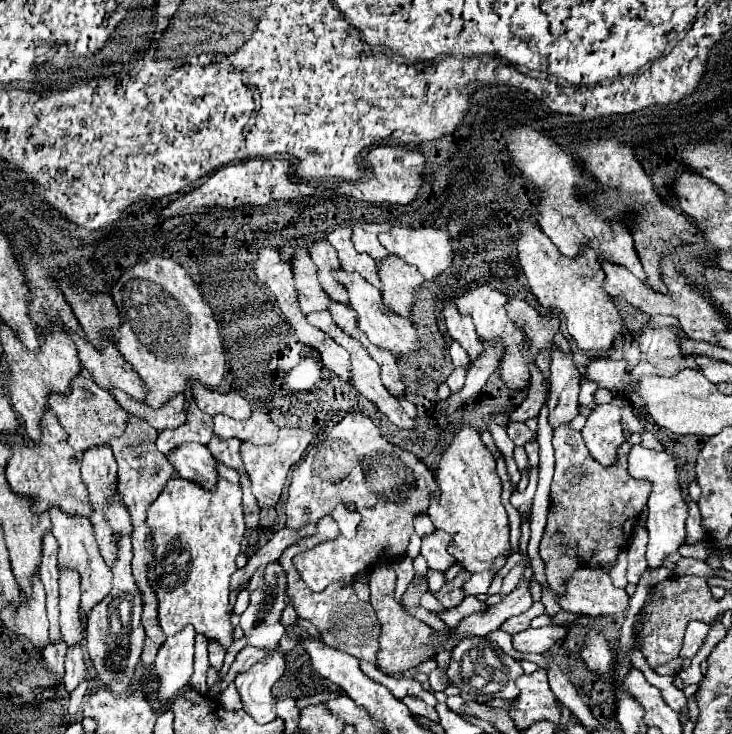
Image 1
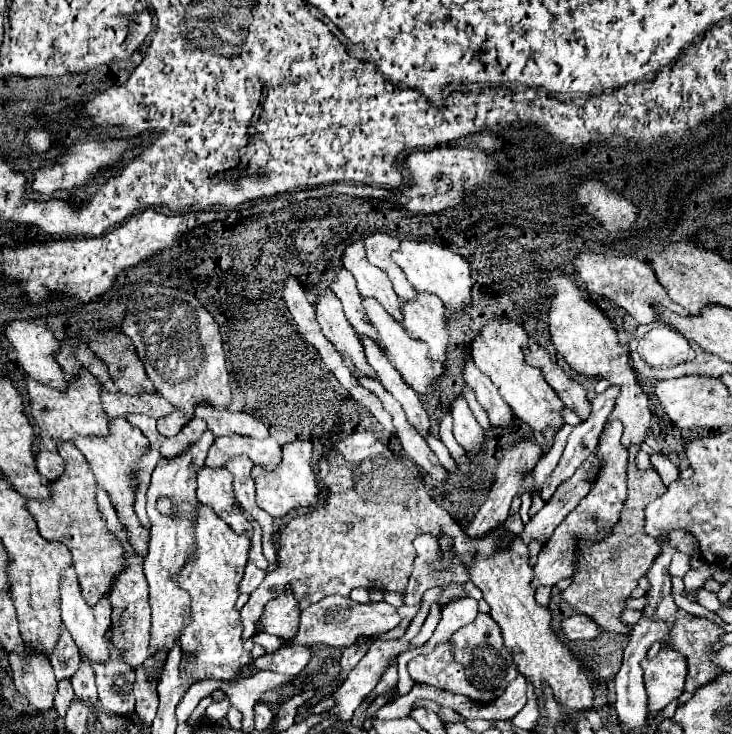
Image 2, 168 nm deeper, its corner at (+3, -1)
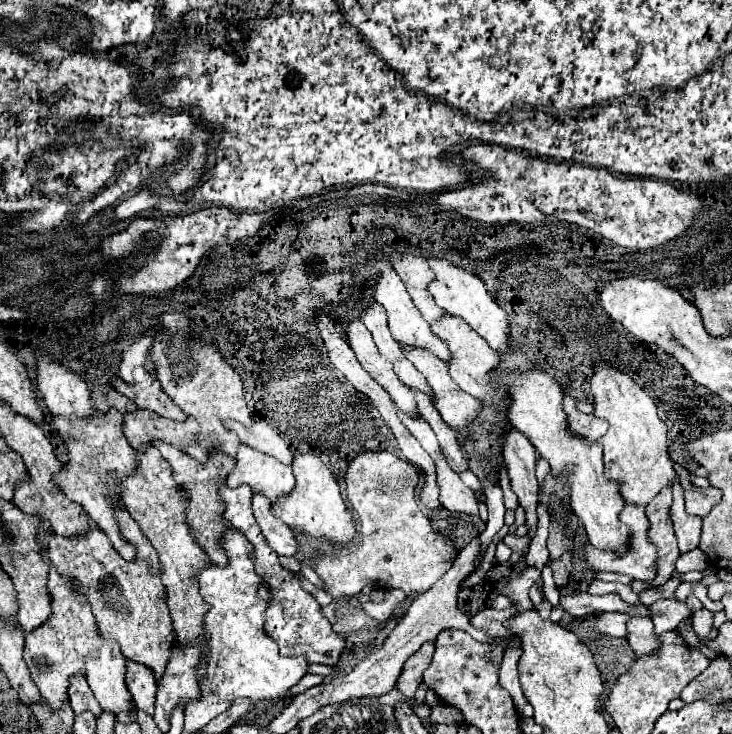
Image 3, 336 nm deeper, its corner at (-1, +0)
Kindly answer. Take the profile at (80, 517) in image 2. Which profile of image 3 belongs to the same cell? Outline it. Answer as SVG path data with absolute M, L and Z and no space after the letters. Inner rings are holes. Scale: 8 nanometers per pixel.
M115 508L115 520L119 520L119 532L135 544L135 560L123 560L123 556L115 552L109 536L99 528L89 528L87 532L75 536L49 536L49 558L59 574L79 580L79 586L93 608L99 632L113 638L121 646L123 656L149 666L155 672L155 678L159 678L167 666L175 634L169 608L159 600L165 588L159 580L157 552L149 540L145 540L137 522L125 508Z

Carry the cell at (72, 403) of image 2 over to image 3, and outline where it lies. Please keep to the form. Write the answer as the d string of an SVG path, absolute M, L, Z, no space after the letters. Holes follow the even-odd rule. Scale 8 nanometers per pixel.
M111 408L111 412L95 412L93 416L83 418L83 420L79 420L77 416L51 416L51 424L57 430L59 438L63 440L63 444L67 448L67 456L69 456L69 460L53 476L53 480L61 486L61 492L69 500L81 504L87 510L87 514L95 522L95 526L99 526L111 538L111 544L115 546L115 550L125 560L133 560L135 548L123 540L123 536L117 528L117 520L113 518L113 504L109 500L109 492L119 494L121 490L113 480L109 480L105 476L109 470L117 470L121 474L133 474L135 464L137 464L135 452L121 432L123 414L115 412L115 408Z

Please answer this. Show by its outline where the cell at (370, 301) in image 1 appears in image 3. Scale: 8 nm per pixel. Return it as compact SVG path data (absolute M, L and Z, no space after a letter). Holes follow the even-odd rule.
M403 348L403 354L411 364L425 376L427 384L435 394L435 408L441 418L459 432L471 424L471 420L479 414L479 400L471 394L463 392L447 374L447 364L437 356L431 356L425 348Z

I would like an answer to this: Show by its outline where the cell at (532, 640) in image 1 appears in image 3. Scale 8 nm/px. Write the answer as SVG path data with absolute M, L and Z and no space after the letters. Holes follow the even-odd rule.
M603 612L597 616L597 624L595 624L595 632L599 634L607 634L607 636L625 636L625 622L627 622L627 614L621 612Z

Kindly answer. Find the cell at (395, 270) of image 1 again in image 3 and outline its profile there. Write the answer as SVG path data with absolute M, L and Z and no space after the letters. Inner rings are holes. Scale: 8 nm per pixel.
M443 314L443 318L439 318L435 324L431 324L431 332L435 332L435 336L439 336L451 352L451 360L447 362L451 380L455 380L455 384L461 390L469 392L471 396L475 396L483 402L493 402L493 398L499 392L497 392L497 388L493 388L493 382L489 380L489 372L497 368L497 352L477 332L473 332L467 322L455 318L455 316L449 316L449 314Z

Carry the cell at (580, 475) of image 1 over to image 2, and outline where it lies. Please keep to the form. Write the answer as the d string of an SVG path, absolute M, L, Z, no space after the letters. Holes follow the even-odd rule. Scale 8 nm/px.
M631 445L629 447L629 469L627 469L629 495L627 495L619 525L599 545L579 545L583 553L579 557L579 569L573 575L573 583L565 591L561 591L561 597L575 611L593 617L601 625L601 629L615 631L625 637L629 637L633 629L631 625L621 621L625 601L631 595L631 591L639 585L639 579L647 577L647 571L651 569L653 561L661 553L659 539L653 539L645 533L645 507L649 501L661 497L667 491L667 487L663 485L655 469L647 469L647 471L637 469L635 465L637 453L639 453L639 445Z

